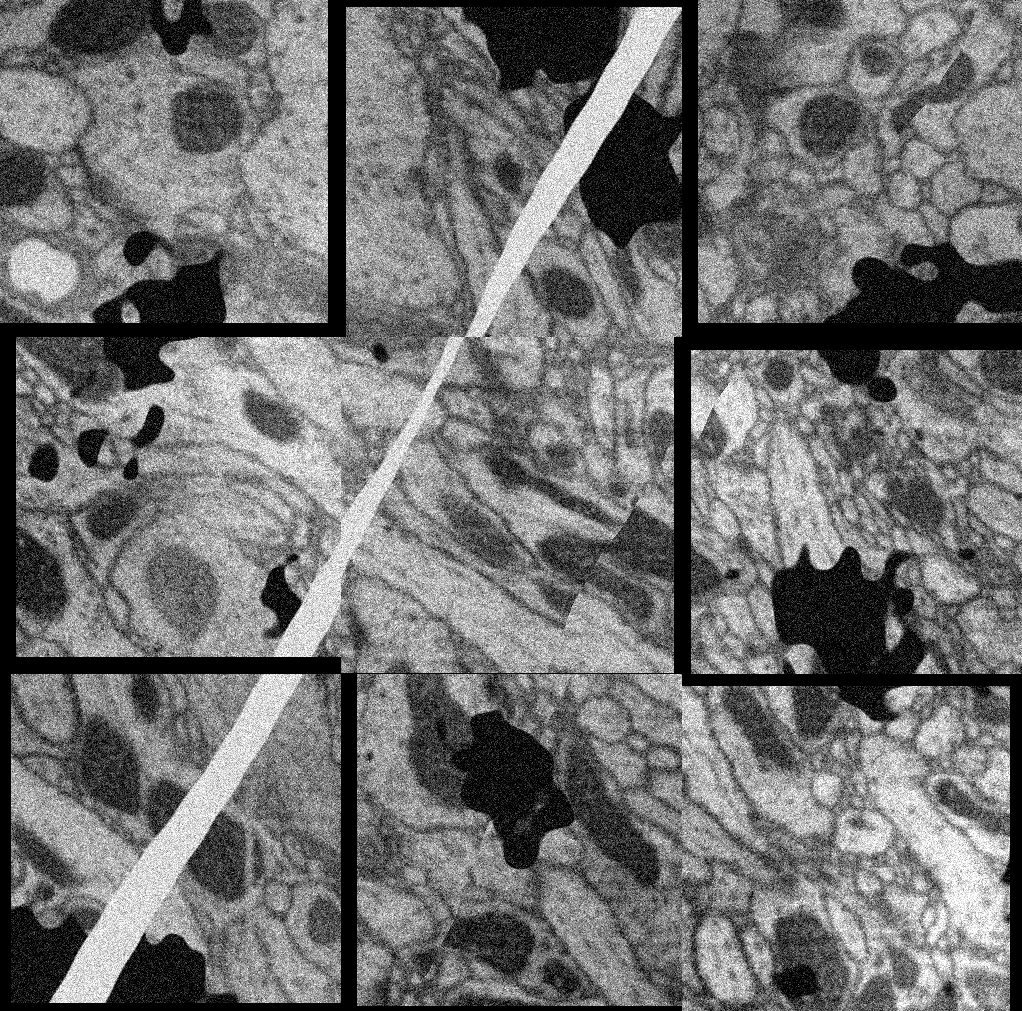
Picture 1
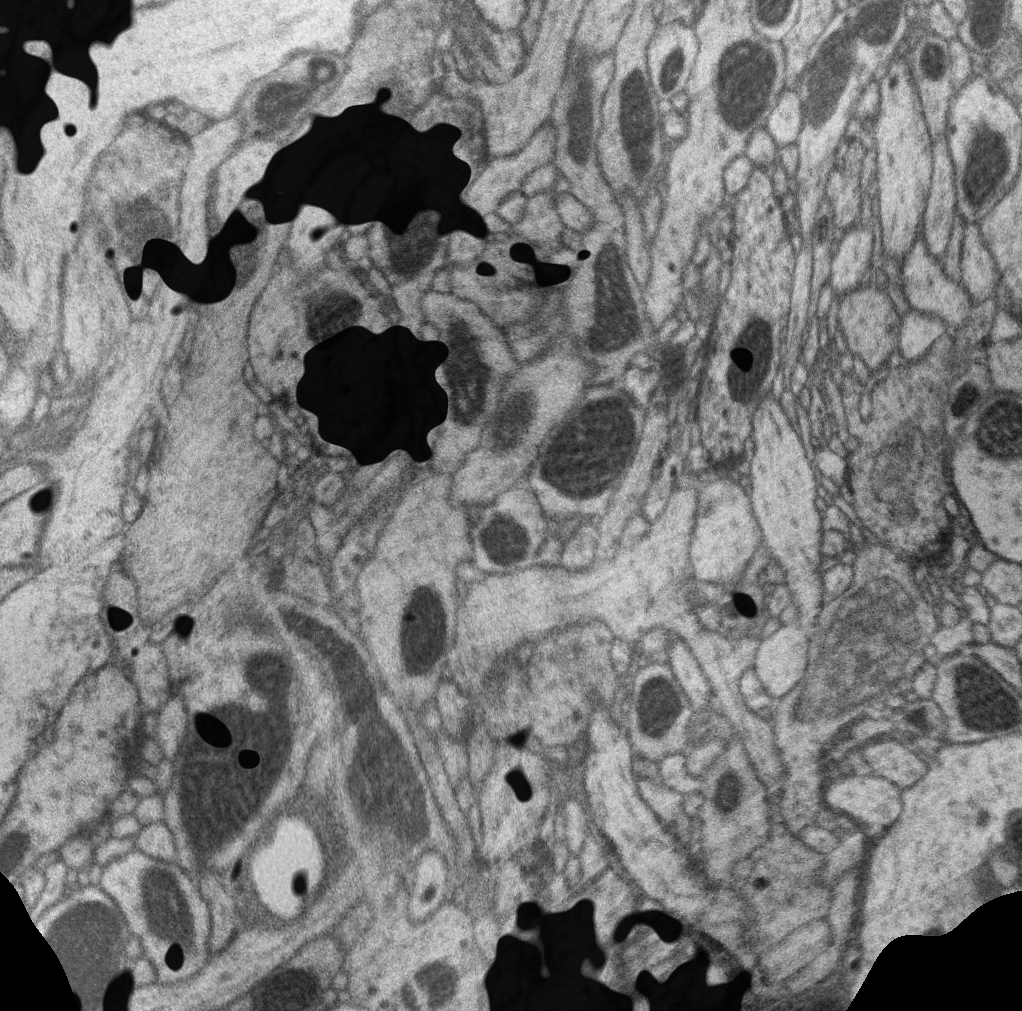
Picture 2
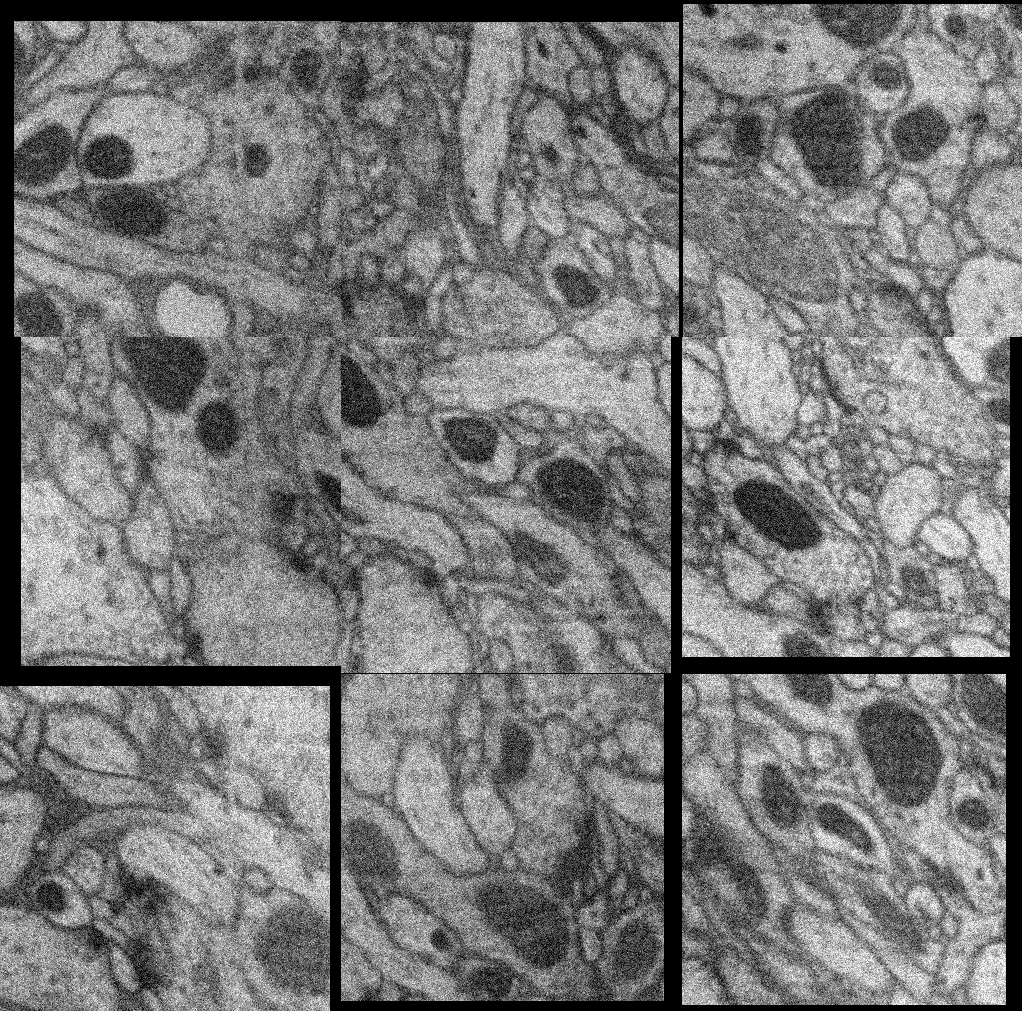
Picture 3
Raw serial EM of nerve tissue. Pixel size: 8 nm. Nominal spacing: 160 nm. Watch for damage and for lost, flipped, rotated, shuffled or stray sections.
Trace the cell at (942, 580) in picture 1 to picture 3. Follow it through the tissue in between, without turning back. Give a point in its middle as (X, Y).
(943, 535)

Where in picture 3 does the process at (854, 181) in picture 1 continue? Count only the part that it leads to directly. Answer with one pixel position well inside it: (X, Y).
(875, 161)

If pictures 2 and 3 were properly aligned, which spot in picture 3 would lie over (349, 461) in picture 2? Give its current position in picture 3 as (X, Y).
(369, 552)

